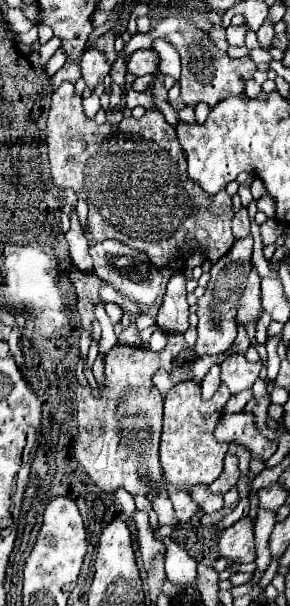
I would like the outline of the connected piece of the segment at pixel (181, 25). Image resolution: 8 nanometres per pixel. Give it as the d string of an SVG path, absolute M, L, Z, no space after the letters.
M180 16L164 18L150 30L150 36L160 36L178 50L182 58L182 76L180 76L182 100L188 106L196 106L198 102L206 102L208 106L214 106L214 102L220 102L230 94L242 94L244 82L252 78L256 72L256 64L248 56L234 60L226 52L214 50L214 46L206 42L206 32L194 26L188 18L180 18Z

